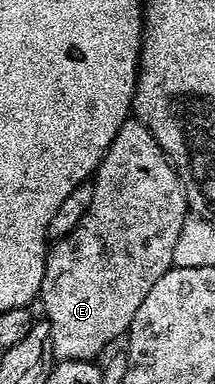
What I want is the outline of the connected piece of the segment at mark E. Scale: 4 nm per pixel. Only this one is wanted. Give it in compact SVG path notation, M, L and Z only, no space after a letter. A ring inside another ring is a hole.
M135 118L119 126L115 142L105 151L92 181L93 197L87 214L62 240L48 249L43 260L43 282L39 304L45 307L44 319L51 326L53 355L57 360L92 360L108 346L128 333L135 310L147 298L151 286L173 267L175 242L183 230L187 215L185 191L173 164L155 142L151 130Z

